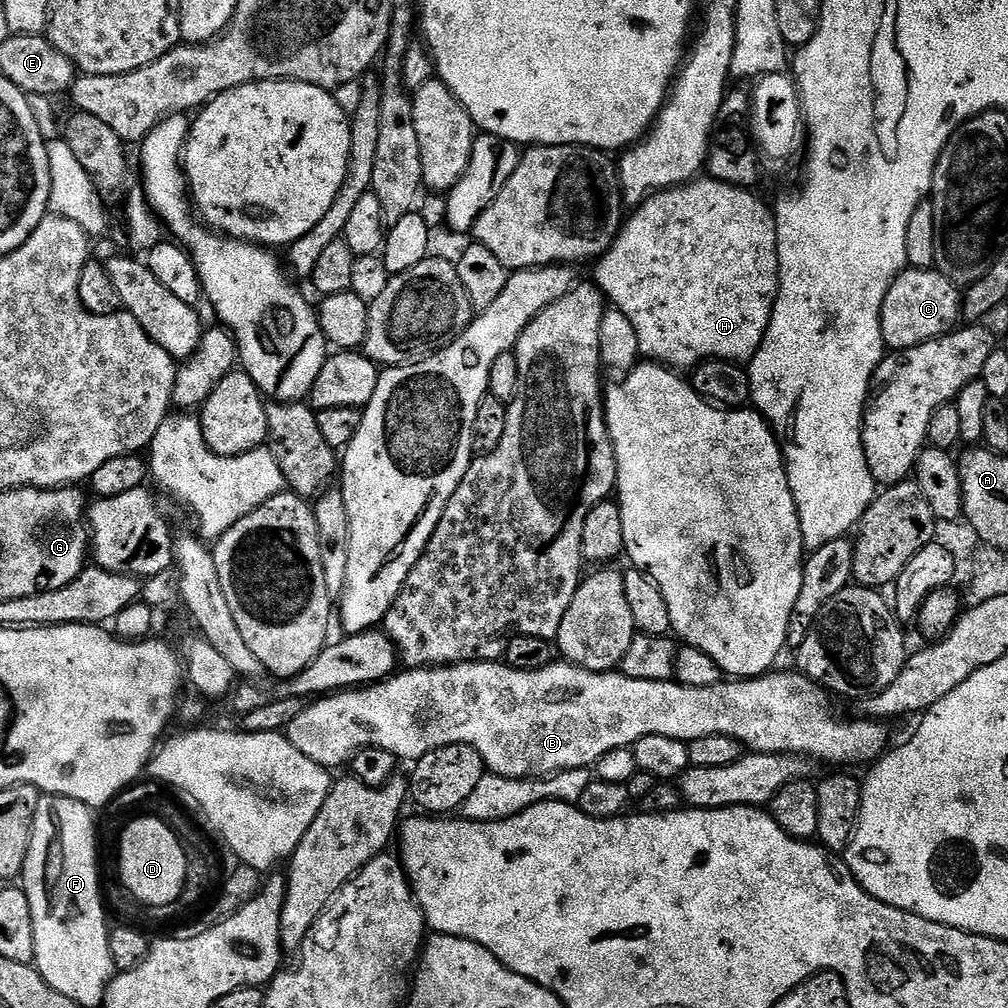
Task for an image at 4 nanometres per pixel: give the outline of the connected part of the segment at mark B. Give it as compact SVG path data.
M476 660L474 662L466 662L465 664L444 664L440 668L409 668L397 671L389 676L387 680L381 680L378 684L369 684L363 688L345 690L313 699L309 703L308 708L302 710L302 714L298 714L298 718L294 718L294 722L290 722L286 735L288 741L294 746L294 750L302 750L302 754L306 754L306 758L310 758L310 762L318 762L318 766L329 770L337 770L336 768L342 767L343 764L345 767L353 756L359 754L362 748L390 750L390 754L394 754L397 761L404 762L404 760L408 760L407 762L415 762L421 760L426 754L430 754L430 750L438 750L442 746L465 744L474 750L478 750L478 754L482 754L484 767L491 775L505 776L515 780L547 778L555 776L558 772L574 770L575 768L591 769L600 761L602 754L610 754L610 750L618 750L619 748L631 748L633 744L636 744L650 734L662 734L666 738L678 738L685 742L697 740L698 738L706 738L710 734L726 734L730 738L737 740L739 744L743 744L745 749L754 752L778 754L779 756L785 754L789 756L802 756L811 758L813 761L825 760L828 764L864 764L863 766L868 766L884 755L889 747L889 725L887 723L867 718L843 720L842 717L835 716L828 709L832 704L833 697L825 689L821 688L819 684L815 684L813 680L809 680L807 676L796 670L791 670L792 672L776 671L772 670L765 675L755 678L736 678L728 682L732 684L721 682L709 688L691 688L690 686L682 686L676 683L675 679L663 680L662 682L642 682L638 678L630 678L624 675L619 670L591 672L585 668L579 668L576 664L569 664L567 662L553 662L542 666L542 670L518 670L517 668L512 668L506 662L494 660Z

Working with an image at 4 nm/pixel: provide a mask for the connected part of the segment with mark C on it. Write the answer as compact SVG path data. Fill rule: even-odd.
M905 267L890 286L886 298L882 302L880 325L885 345L892 350L903 350L922 346L922 342L930 342L939 336L947 336L961 323L962 320L962 292L957 284L950 282L935 268Z

